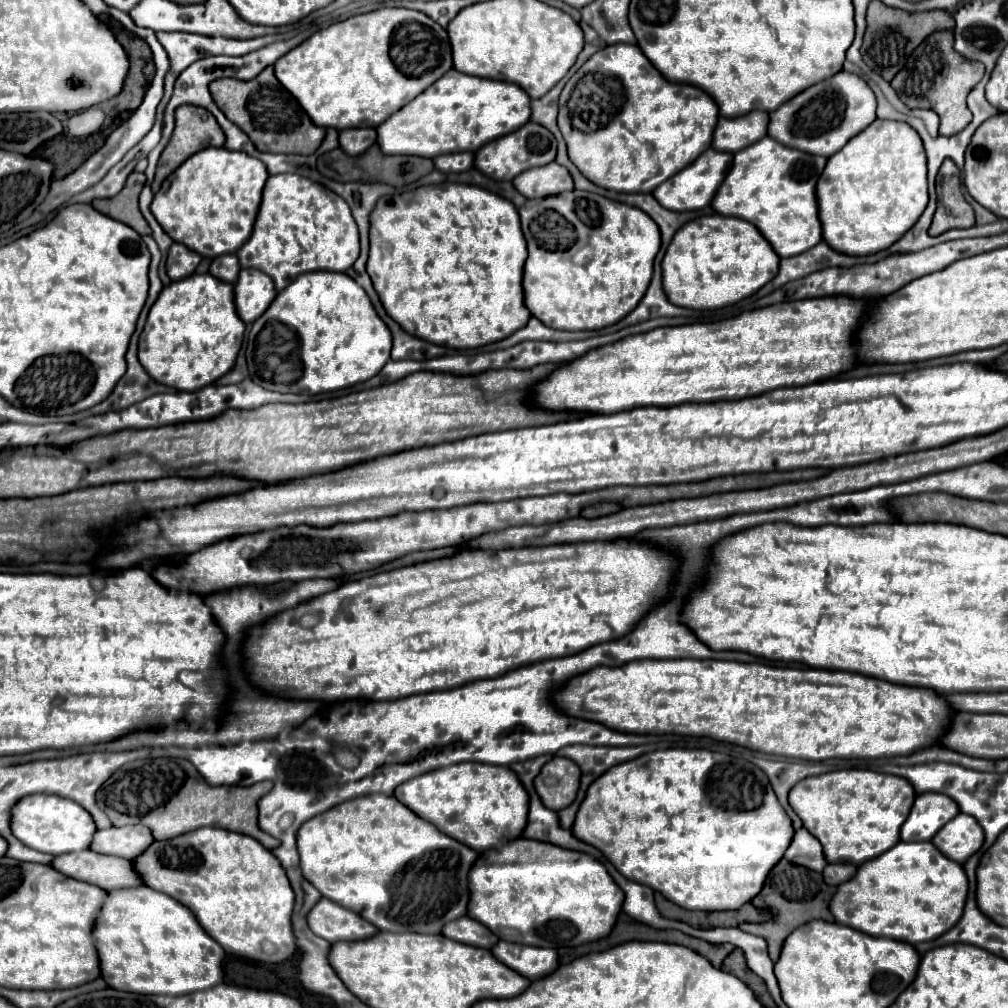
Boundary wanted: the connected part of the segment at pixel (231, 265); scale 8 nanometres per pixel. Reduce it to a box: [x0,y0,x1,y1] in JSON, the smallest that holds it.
[210,254,240,284]

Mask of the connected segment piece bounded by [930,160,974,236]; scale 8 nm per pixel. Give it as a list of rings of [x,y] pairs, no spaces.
[[[944,160],[936,178],[938,210],[934,224],[930,228],[932,236],[946,232],[950,228],[970,228],[974,226],[974,210],[964,200],[960,188],[960,170],[952,160]]]

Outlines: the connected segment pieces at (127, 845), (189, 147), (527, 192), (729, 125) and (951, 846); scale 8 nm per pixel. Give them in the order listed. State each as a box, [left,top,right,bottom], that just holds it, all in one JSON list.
[[90,826,152,858],[150,104,224,192],[512,162,574,198],[712,112,768,152],[932,814,982,864]]

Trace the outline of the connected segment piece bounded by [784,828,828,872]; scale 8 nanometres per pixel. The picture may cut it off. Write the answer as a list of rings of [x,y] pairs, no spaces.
[[[800,828],[794,834],[792,844],[784,852],[784,858],[792,864],[804,866],[814,872],[822,872],[824,866],[828,864],[826,858],[822,856],[822,844],[818,844],[818,840],[814,840],[814,836],[810,836],[810,832],[806,832],[806,828]]]

